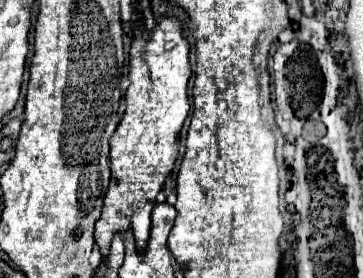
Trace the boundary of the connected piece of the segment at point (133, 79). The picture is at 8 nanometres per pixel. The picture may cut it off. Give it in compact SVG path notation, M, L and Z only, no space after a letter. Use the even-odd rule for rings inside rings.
M174 17L156 19L156 27L150 31L150 39L136 35L132 43L126 113L110 139L112 179L104 197L102 217L96 221L94 231L94 239L104 261L108 259L112 237L128 229L133 230L138 253L144 253L148 247L150 213L166 177L174 171L178 159L178 133L190 111L186 89L192 69L188 51L190 45L182 35L182 23ZM168 45L172 45L172 49L168 49Z

